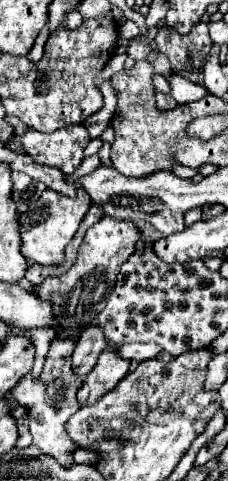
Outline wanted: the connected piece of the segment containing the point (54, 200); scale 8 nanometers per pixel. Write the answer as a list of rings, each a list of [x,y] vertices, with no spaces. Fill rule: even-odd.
[[[76,188],[76,196],[64,196],[56,194],[52,190],[44,190],[38,204],[30,208],[28,214],[22,214],[18,218],[18,232],[22,240],[22,256],[34,260],[42,266],[60,264],[64,260],[64,248],[74,238],[82,218],[86,216],[90,208],[90,196],[84,192],[84,188]]]

